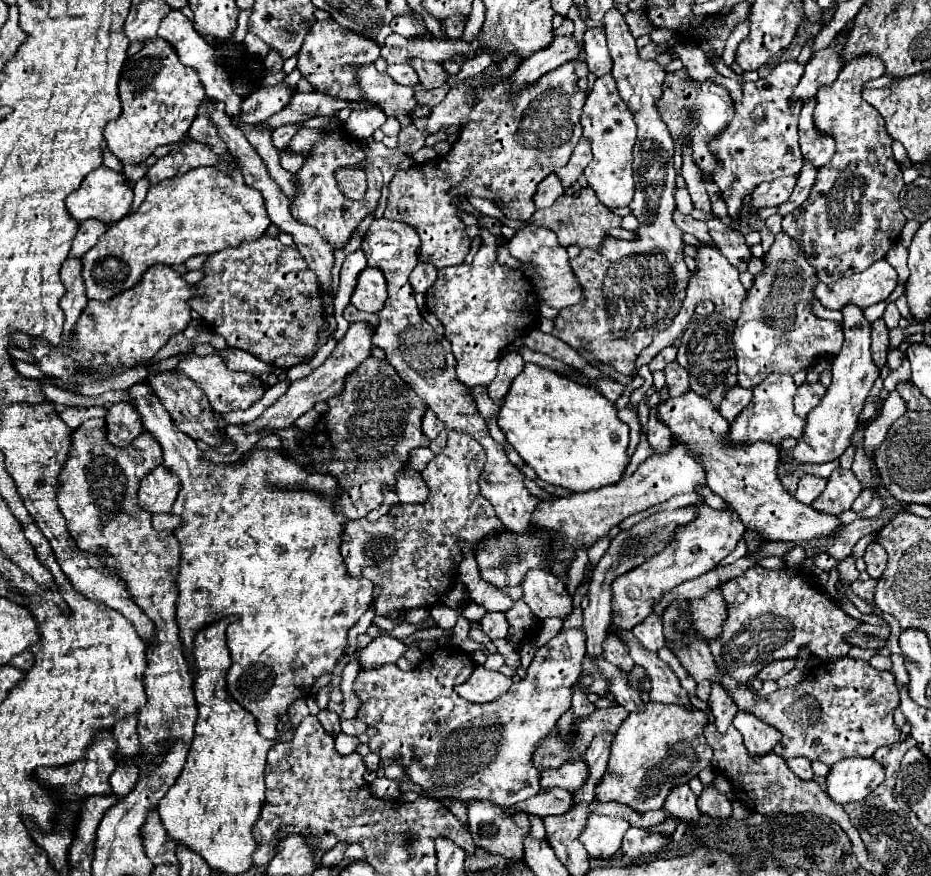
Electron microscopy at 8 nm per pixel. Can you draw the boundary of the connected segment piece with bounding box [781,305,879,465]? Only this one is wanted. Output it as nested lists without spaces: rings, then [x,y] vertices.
[[[843,309],[843,325],[845,325],[845,343],[841,353],[833,361],[833,383],[827,389],[825,397],[821,403],[809,411],[805,431],[797,439],[797,445],[791,449],[781,449],[781,461],[793,461],[797,465],[815,465],[815,463],[829,463],[835,461],[843,455],[843,451],[851,443],[851,435],[857,429],[857,417],[863,411],[865,399],[879,377],[877,369],[873,369],[873,359],[871,359],[871,327],[865,321],[861,309]]]

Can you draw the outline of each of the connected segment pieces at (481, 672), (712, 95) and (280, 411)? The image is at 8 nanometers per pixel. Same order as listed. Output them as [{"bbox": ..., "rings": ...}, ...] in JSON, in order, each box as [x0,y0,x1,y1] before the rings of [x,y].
[{"bbox":[455,665,511,703],"rings":[[[477,665],[471,679],[463,685],[457,685],[455,691],[471,703],[489,703],[495,701],[499,695],[507,693],[509,687],[511,687],[511,677],[487,671],[483,665]]]},{"bbox":[659,69,733,173],"rings":[[[681,69],[681,71],[665,77],[663,95],[659,101],[659,113],[675,139],[679,139],[683,143],[683,137],[691,135],[691,141],[693,141],[691,149],[693,149],[697,167],[701,171],[711,173],[715,161],[713,161],[713,155],[709,153],[707,141],[711,141],[717,133],[721,133],[721,129],[725,129],[725,125],[729,123],[729,117],[733,115],[733,103],[731,103],[731,95],[727,93],[727,89],[713,81],[707,81],[707,83],[691,81],[687,71]]]},{"bbox":[243,323,373,433],"rings":[[[353,323],[353,325],[349,327],[347,335],[343,337],[343,341],[337,343],[337,347],[333,349],[333,353],[327,357],[327,361],[325,361],[319,369],[315,369],[309,377],[291,383],[289,389],[287,389],[287,393],[285,393],[275,405],[271,405],[257,421],[253,421],[253,423],[249,423],[249,425],[243,425],[243,427],[245,427],[249,433],[255,433],[255,431],[259,431],[259,429],[271,429],[271,431],[287,429],[287,427],[291,427],[303,413],[307,413],[309,409],[313,409],[313,405],[315,405],[317,401],[327,401],[329,397],[335,397],[335,395],[341,391],[341,381],[345,381],[345,377],[347,377],[353,369],[357,369],[357,365],[359,365],[361,361],[365,361],[365,357],[371,357],[371,347],[373,347],[371,335],[373,335],[373,331],[369,329],[369,325],[365,325],[365,323]]]}]

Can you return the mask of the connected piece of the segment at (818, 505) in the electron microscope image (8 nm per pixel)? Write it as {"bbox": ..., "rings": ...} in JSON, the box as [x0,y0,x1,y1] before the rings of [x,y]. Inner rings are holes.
{"bbox":[811,467,861,515],"rings":[[[839,467],[831,473],[825,491],[811,503],[811,507],[817,511],[839,515],[851,509],[859,493],[861,493],[861,483],[857,481],[855,473],[851,473],[851,469]]]}

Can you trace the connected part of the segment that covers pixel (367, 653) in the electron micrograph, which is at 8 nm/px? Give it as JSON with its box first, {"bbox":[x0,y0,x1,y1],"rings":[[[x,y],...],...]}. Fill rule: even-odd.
{"bbox":[359,635,407,669],"rings":[[[383,635],[359,651],[359,665],[361,669],[377,669],[381,665],[395,663],[405,651],[407,645],[403,645],[399,639]]]}

